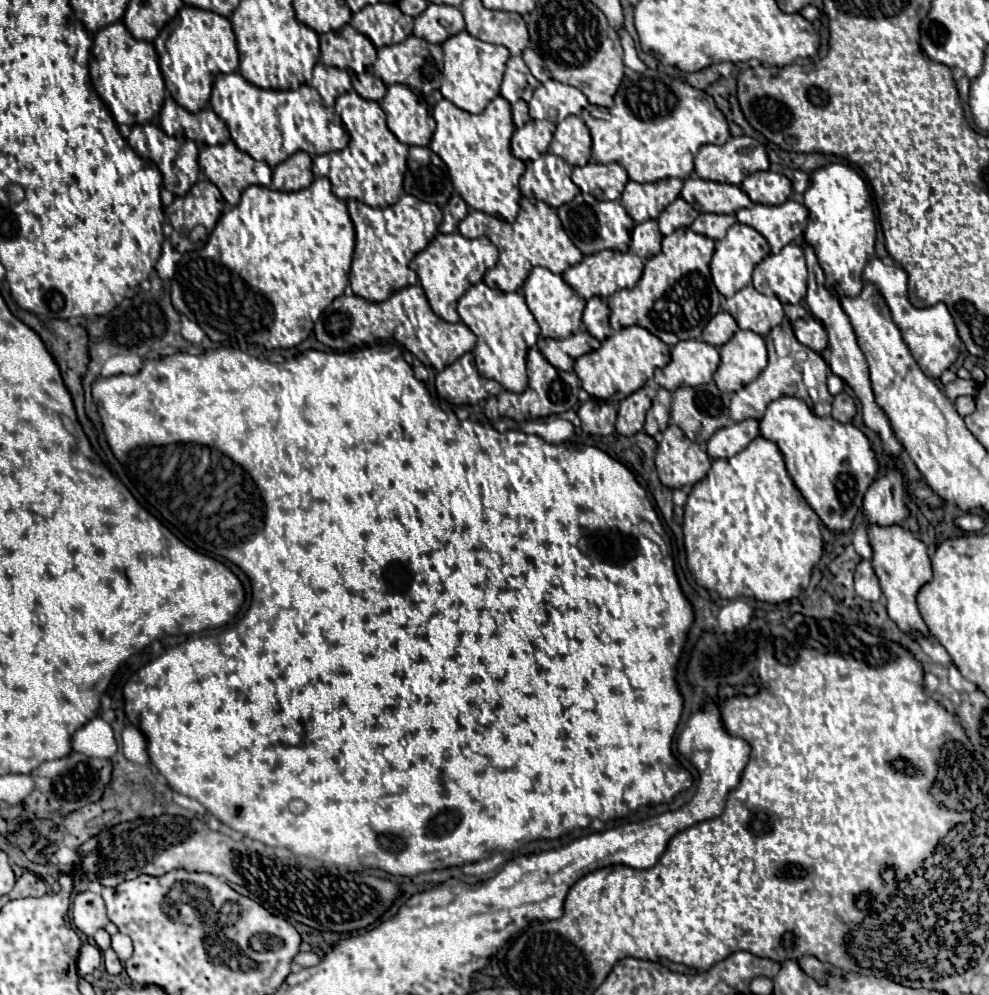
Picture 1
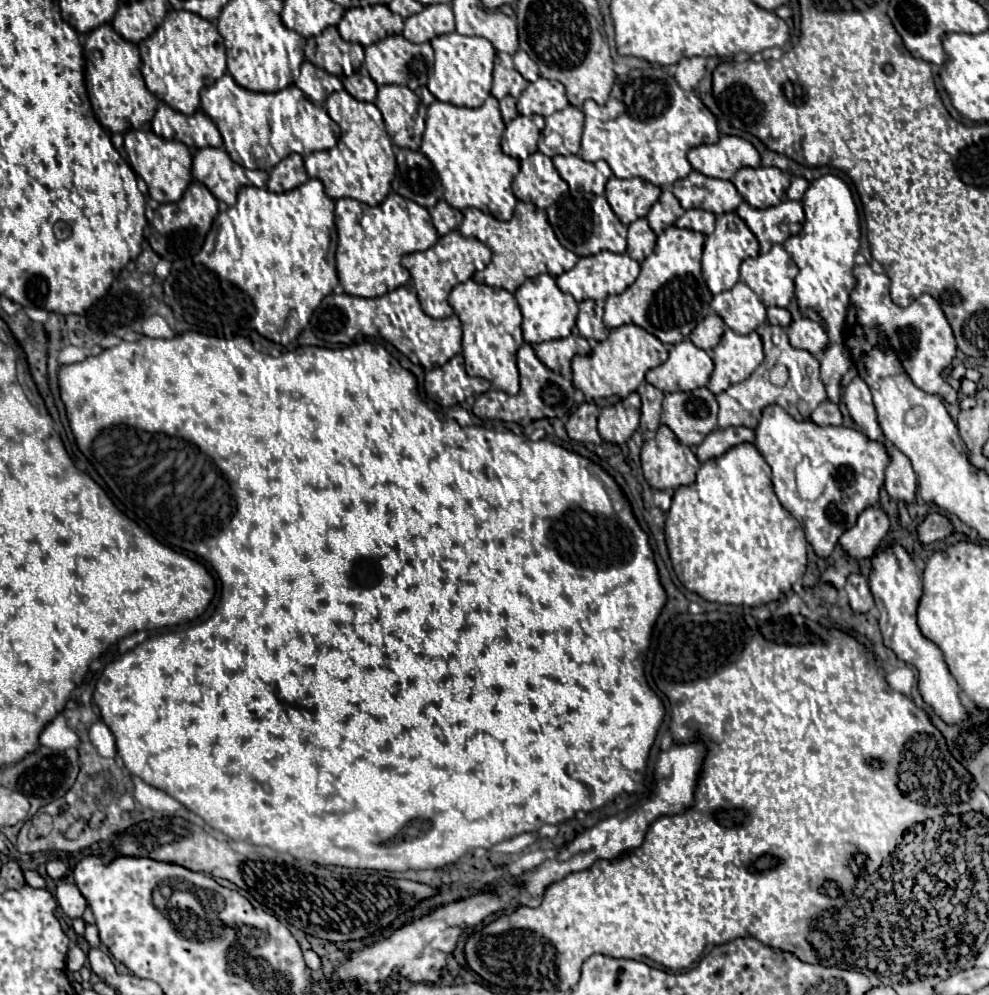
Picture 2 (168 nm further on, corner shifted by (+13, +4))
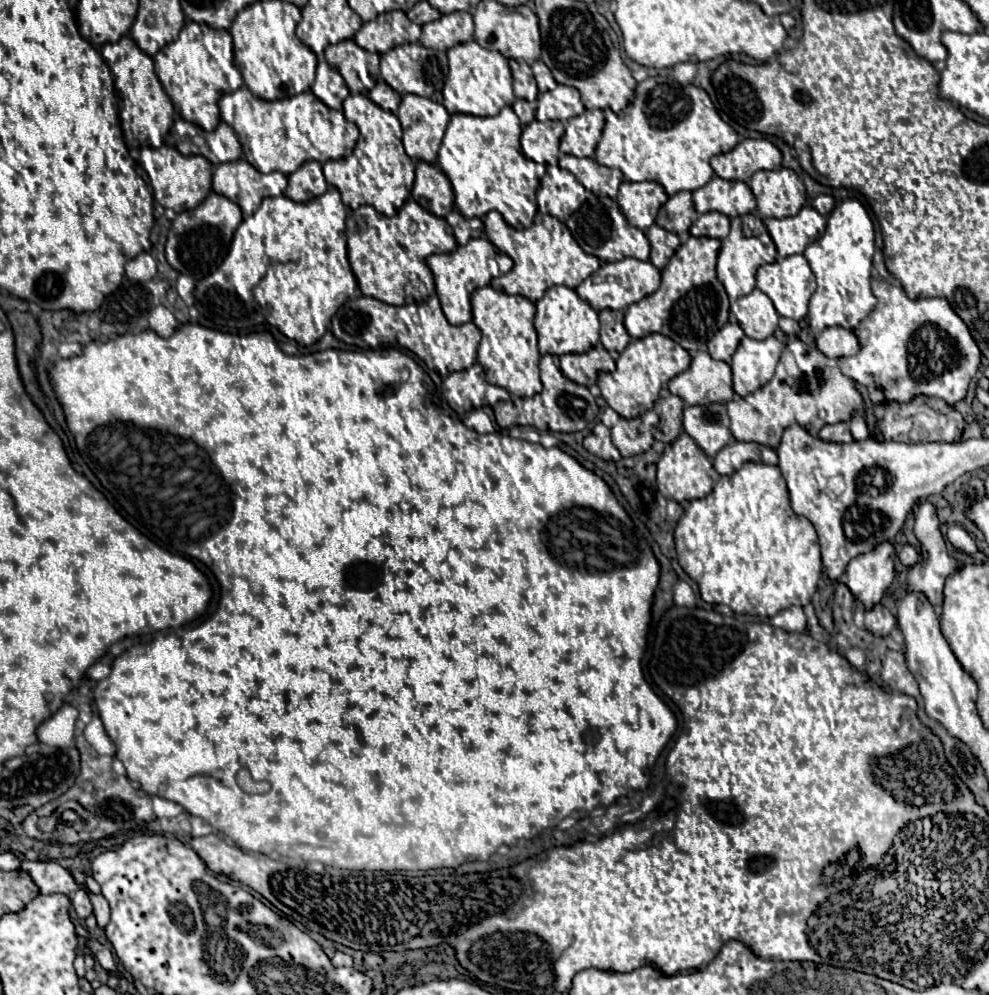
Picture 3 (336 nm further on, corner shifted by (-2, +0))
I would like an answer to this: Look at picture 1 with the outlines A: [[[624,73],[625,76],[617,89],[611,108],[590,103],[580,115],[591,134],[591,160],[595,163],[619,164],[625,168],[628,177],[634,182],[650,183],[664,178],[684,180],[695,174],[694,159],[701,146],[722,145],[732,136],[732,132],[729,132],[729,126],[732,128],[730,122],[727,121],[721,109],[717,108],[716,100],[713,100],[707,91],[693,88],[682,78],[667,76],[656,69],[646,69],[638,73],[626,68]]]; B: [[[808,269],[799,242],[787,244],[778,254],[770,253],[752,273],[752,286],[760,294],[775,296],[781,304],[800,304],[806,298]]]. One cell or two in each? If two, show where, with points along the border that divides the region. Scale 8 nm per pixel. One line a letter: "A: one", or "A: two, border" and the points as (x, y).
A: one
B: one

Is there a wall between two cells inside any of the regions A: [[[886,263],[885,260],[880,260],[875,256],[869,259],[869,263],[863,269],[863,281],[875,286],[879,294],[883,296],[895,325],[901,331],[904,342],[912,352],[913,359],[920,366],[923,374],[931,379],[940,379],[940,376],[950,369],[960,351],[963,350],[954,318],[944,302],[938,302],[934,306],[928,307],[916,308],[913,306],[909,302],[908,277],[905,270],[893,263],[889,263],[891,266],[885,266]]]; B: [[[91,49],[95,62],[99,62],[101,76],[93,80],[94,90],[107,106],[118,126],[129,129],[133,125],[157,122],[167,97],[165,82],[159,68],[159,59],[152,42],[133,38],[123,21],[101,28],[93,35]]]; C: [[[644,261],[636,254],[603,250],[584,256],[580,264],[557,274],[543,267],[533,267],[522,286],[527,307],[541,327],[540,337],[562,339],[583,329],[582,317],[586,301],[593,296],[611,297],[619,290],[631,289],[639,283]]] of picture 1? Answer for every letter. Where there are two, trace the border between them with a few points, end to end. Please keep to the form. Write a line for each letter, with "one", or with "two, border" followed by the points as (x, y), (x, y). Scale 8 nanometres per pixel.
A: one
B: one
C: two, border (562, 274), (561, 276), (586, 300)

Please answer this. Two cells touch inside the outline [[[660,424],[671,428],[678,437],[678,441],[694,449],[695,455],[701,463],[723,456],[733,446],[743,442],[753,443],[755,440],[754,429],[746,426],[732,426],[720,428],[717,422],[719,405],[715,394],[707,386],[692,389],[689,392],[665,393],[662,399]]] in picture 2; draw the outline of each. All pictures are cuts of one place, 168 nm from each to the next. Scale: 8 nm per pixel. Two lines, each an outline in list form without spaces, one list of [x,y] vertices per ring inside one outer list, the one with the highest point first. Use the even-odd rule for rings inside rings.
[[[707,386],[689,392],[665,393],[662,400],[660,424],[671,428],[678,441],[691,449],[700,445],[709,432],[719,427],[718,401]]]
[[[746,426],[717,427],[704,437],[700,445],[694,447],[694,452],[697,459],[704,463],[723,456],[733,446],[743,442],[753,443],[754,440],[755,433],[752,428],[746,428]]]

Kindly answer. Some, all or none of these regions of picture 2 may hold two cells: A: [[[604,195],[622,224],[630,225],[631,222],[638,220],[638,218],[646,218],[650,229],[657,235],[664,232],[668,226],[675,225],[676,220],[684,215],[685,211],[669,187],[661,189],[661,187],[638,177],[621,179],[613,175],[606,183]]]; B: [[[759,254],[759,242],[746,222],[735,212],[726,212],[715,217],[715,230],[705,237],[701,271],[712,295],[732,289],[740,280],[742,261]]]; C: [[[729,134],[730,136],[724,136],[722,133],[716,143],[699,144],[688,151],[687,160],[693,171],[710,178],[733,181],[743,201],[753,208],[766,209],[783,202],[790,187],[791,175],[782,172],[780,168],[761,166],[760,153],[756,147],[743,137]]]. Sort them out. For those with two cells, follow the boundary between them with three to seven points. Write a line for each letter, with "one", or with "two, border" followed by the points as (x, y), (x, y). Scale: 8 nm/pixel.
A: two, border (661, 189), (654, 203), (645, 217)
B: one
C: two, border (760, 166), (742, 167), (732, 177), (733, 180)

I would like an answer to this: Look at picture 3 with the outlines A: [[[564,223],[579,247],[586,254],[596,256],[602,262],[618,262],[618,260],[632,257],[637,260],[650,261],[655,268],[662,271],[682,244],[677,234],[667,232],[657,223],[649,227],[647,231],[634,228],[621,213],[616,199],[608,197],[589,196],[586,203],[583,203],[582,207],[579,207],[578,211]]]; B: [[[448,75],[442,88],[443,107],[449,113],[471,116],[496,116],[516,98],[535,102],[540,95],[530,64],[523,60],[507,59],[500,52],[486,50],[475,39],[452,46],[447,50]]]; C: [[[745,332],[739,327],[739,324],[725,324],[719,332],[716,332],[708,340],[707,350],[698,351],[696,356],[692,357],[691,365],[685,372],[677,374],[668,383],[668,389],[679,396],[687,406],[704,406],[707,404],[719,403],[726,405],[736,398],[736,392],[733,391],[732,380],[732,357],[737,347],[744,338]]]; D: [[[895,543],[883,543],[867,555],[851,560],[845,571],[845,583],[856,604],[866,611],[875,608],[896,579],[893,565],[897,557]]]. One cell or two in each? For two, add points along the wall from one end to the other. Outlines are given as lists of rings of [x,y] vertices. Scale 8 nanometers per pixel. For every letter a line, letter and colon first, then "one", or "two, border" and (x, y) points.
A: two, border (644, 231), (643, 233), (650, 246), (650, 260)
B: two, border (508, 59), (508, 68), (512, 77), (512, 92), (516, 97)
C: two, border (707, 350), (715, 359), (724, 361), (729, 365)
D: one

